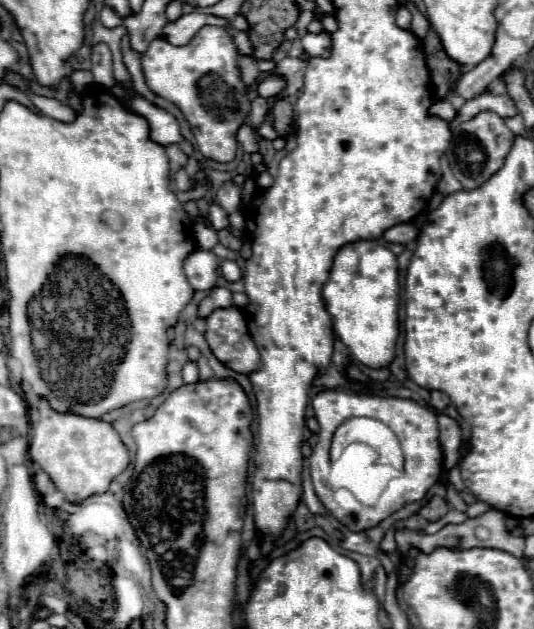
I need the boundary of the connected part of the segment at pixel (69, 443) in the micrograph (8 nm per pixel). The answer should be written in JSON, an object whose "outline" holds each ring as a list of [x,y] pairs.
{"outline":[[[45,398],[39,400],[39,422],[31,428],[29,452],[31,460],[51,476],[55,486],[73,504],[107,492],[111,480],[129,466],[129,450],[109,422],[77,416],[73,412],[59,414]]]}

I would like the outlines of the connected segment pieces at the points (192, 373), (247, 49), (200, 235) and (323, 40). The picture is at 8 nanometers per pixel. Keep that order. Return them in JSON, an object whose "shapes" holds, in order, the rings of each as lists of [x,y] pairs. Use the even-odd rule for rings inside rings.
{"shapes":[[[[187,362],[185,366],[183,366],[183,382],[185,384],[193,384],[193,382],[197,382],[199,380],[199,368],[197,368],[197,362]]],[[[233,32],[233,40],[235,40],[235,44],[237,44],[237,50],[241,52],[241,54],[247,54],[247,56],[251,56],[253,54],[253,50],[251,50],[251,44],[249,44],[249,38],[247,38],[247,34],[245,32]]],[[[195,224],[195,238],[203,250],[211,250],[219,242],[217,232],[205,224]]],[[[327,32],[305,34],[301,38],[301,44],[307,56],[329,56],[329,50],[331,50],[331,38]]]]}

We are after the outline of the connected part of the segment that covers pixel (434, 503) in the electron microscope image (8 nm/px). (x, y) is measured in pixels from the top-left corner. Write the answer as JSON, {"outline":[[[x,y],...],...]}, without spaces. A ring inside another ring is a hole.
{"outline":[[[433,496],[433,498],[419,510],[419,514],[421,514],[425,520],[435,522],[435,520],[439,520],[439,518],[445,516],[445,510],[447,510],[447,502],[445,502],[441,496]]]}

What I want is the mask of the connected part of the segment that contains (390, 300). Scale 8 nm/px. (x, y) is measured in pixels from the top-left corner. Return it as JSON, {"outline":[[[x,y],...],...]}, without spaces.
{"outline":[[[357,240],[345,244],[337,252],[329,280],[323,286],[323,298],[333,316],[335,334],[349,352],[369,368],[389,366],[395,356],[395,342],[399,336],[397,278],[397,256],[387,246],[373,240]]]}

